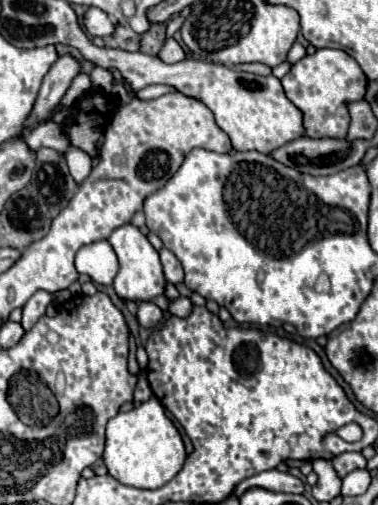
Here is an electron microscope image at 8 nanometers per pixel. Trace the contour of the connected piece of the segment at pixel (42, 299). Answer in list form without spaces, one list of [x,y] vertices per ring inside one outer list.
[[[37,291],[37,293],[25,303],[25,307],[23,307],[21,327],[23,327],[25,331],[29,331],[29,329],[37,323],[37,319],[39,319],[41,315],[45,315],[45,309],[47,309],[47,305],[49,305],[51,301],[53,301],[51,293],[47,293],[47,291]]]

